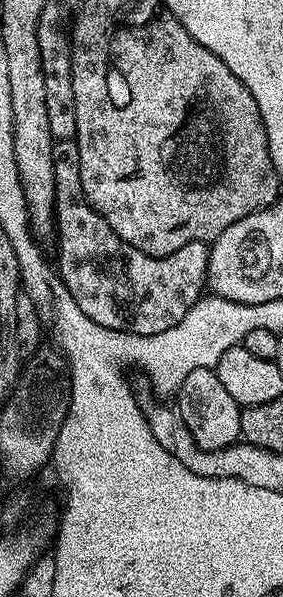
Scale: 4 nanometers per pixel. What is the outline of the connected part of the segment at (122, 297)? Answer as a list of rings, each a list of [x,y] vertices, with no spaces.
[[[45,16],[40,19],[40,47],[42,48],[42,68],[46,76],[46,112],[50,116],[50,132],[52,133],[54,148],[54,196],[56,197],[56,240],[55,245],[60,246],[60,266],[58,262],[58,273],[66,284],[66,288],[70,292],[70,296],[74,296],[74,304],[78,304],[78,308],[82,308],[82,312],[86,312],[86,316],[90,316],[90,320],[94,320],[94,324],[102,324],[102,328],[114,328],[122,332],[130,332],[138,336],[154,336],[158,332],[166,332],[166,328],[174,328],[174,324],[178,324],[182,320],[182,316],[186,316],[186,312],[190,312],[190,308],[194,308],[196,301],[205,293],[208,284],[208,251],[209,243],[191,242],[186,244],[186,248],[178,248],[178,252],[167,254],[165,258],[155,258],[146,252],[142,252],[138,248],[134,248],[130,244],[126,244],[114,232],[114,228],[110,228],[110,224],[106,224],[104,217],[96,211],[84,198],[82,192],[82,176],[80,175],[80,157],[78,156],[78,144],[76,143],[76,105],[74,104],[74,84],[72,83],[72,44],[69,41],[70,34],[67,29],[64,30],[56,22],[51,22],[51,17]]]

